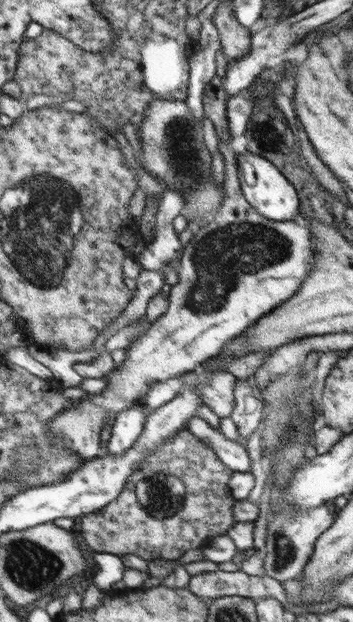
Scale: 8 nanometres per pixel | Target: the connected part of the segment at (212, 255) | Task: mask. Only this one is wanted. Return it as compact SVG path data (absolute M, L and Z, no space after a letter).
M214 76L206 85L203 91L203 108L205 111L205 117L210 119L212 123L214 123L217 135L219 140L223 140L224 142L221 144L220 150L224 154L224 163L226 173L228 173L226 177L226 181L223 183L223 204L220 206L219 211L213 215L213 217L202 226L192 237L192 239L185 245L183 248L183 253L179 258L179 280L176 285L171 287L168 298L168 309L164 312L164 315L161 315L156 321L153 321L150 324L150 327L147 329L145 334L141 335L141 338L138 338L126 351L124 362L122 365L118 366L114 370L112 370L106 376L106 385L103 386L102 393L97 395L86 395L84 399L76 400L76 405L70 409L70 411L65 411L61 413L61 416L58 417L58 421L52 421L50 423L50 433L53 435L54 442L60 446L60 448L66 448L66 450L72 450L72 452L76 452L78 456L82 457L82 460L92 459L92 457L96 457L98 453L100 453L100 431L102 431L102 427L106 425L106 421L108 421L108 415L114 415L114 413L121 414L125 410L128 410L134 401L138 401L146 397L148 394L148 386L150 383L155 382L176 382L178 378L180 378L183 373L195 371L201 365L201 362L205 362L209 360L211 357L217 356L222 347L228 341L236 338L237 336L241 336L242 333L246 331L250 325L253 325L257 320L260 320L262 316L265 316L269 312L272 312L274 308L277 308L280 304L284 304L285 301L288 301L298 293L301 289L302 283L305 281L305 277L309 276L309 271L313 268L315 264L315 243L313 242L313 233L311 233L309 225L308 226L300 226L294 222L294 220L290 221L272 221L270 218L264 217L261 213L258 213L257 210L253 208L249 204L249 200L244 196L244 191L241 189L241 175L240 175L240 158L238 155L234 153L234 150L231 147L231 140L229 135L229 120L226 115L226 96L228 95L225 90L225 79L220 76Z

